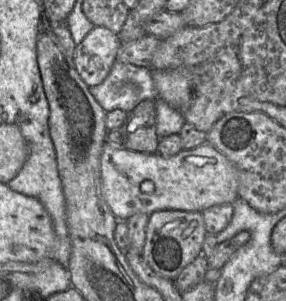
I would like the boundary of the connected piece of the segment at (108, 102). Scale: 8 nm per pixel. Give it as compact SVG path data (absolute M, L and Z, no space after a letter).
M118 60L105 80L91 86L90 92L106 112L121 109L129 113L144 100L160 98L154 86L152 68Z

